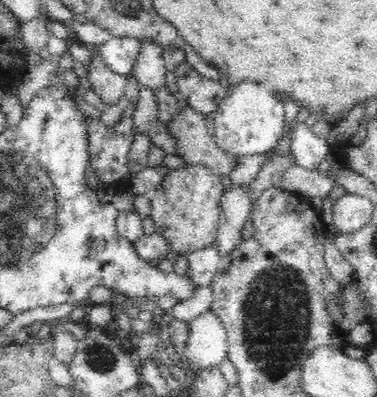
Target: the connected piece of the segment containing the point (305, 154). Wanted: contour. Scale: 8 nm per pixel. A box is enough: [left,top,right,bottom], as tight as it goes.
[291,123,331,171]

